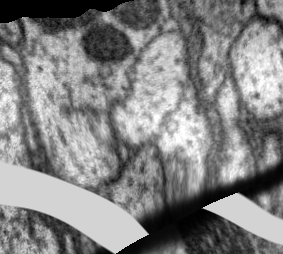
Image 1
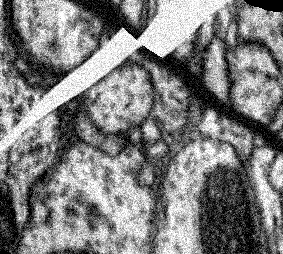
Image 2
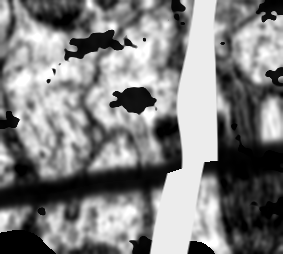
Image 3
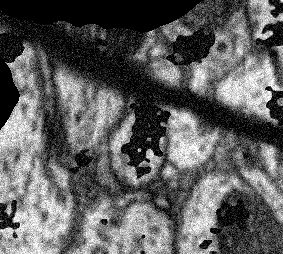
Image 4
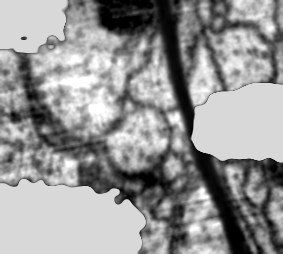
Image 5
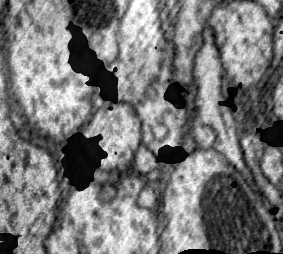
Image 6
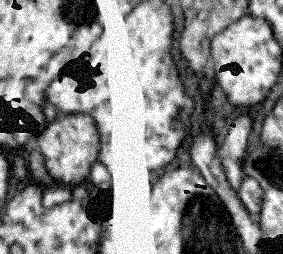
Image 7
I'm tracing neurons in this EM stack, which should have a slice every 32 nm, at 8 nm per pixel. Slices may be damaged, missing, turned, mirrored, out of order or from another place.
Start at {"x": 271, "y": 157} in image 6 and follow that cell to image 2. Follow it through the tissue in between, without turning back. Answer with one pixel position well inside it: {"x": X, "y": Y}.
{"x": 281, "y": 171}

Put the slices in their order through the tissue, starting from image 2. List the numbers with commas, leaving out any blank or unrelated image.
2, 5, 6, 1, 7, 4, 3

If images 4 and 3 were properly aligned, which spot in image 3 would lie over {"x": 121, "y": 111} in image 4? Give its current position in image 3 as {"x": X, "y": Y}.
{"x": 89, "y": 147}

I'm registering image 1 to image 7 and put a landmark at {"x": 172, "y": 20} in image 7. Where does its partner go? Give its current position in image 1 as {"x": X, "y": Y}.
{"x": 192, "y": 46}

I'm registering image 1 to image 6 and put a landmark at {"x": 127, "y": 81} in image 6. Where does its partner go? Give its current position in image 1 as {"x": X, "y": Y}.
{"x": 145, "y": 117}

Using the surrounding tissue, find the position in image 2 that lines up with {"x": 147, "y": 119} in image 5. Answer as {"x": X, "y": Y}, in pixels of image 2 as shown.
{"x": 133, "y": 81}

